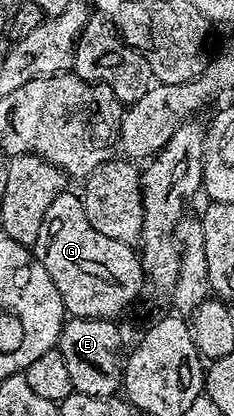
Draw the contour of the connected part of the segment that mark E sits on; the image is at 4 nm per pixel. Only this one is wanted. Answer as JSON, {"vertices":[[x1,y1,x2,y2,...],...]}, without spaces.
{"vertices":[[83,316,67,319,63,323,56,347,64,354,64,362,68,365,68,374,72,377,72,386,76,392,89,396,112,396,122,388,122,332,114,324,117,323,110,318,93,320]]}

